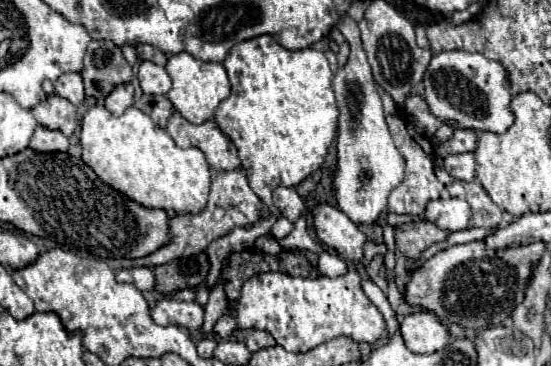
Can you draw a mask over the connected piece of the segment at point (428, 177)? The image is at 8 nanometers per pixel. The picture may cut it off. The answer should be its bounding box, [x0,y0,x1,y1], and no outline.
[386,114,440,216]

